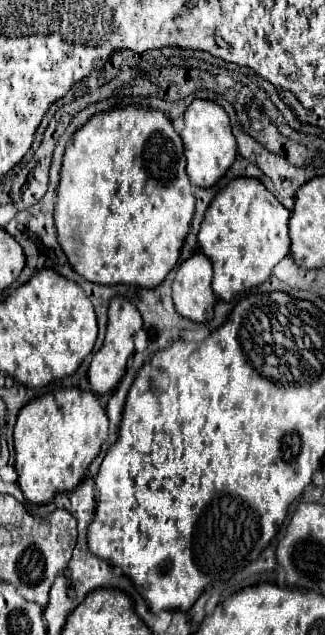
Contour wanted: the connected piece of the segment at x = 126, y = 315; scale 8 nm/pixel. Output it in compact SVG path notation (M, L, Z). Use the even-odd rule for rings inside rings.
M122 296L114 298L110 302L110 310L108 310L108 330L106 330L104 344L94 354L92 364L88 368L88 382L96 394L108 394L118 386L118 382L122 380L122 374L126 370L126 362L134 354L134 336L140 328L142 328L142 316L136 310L136 306Z

